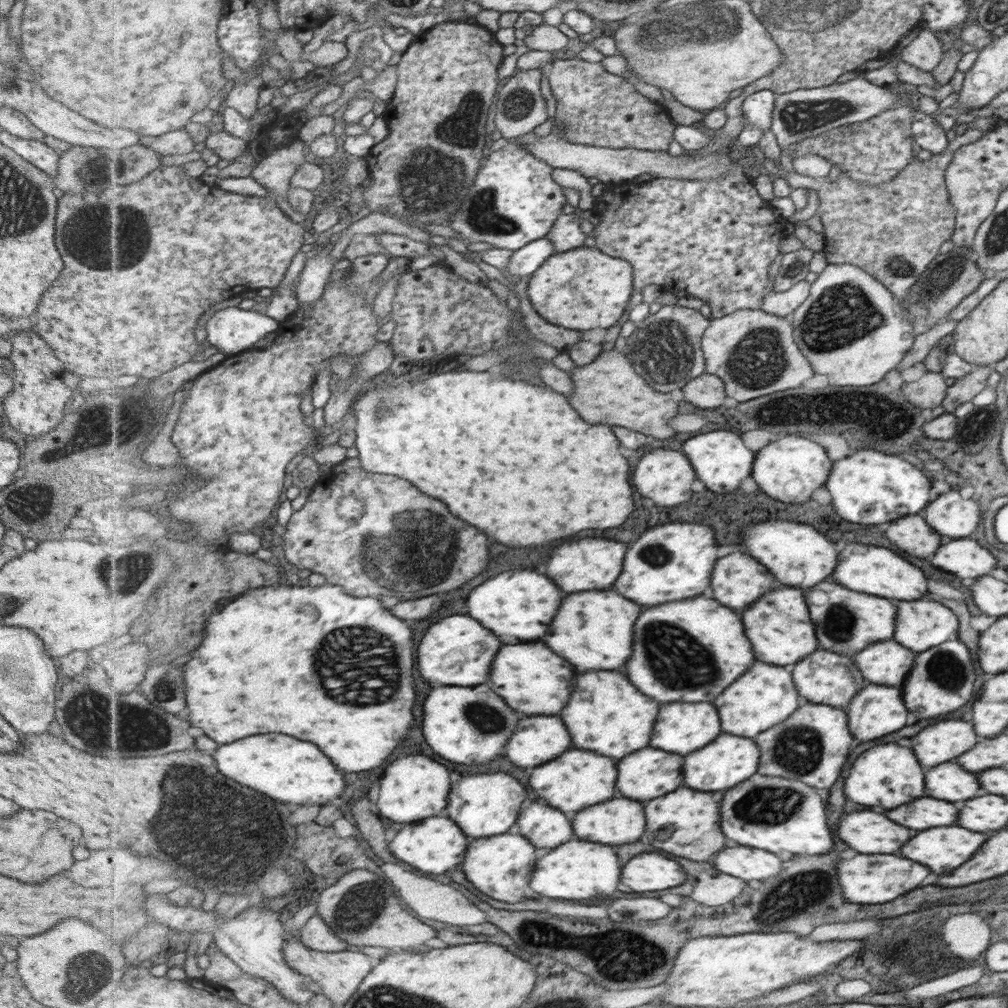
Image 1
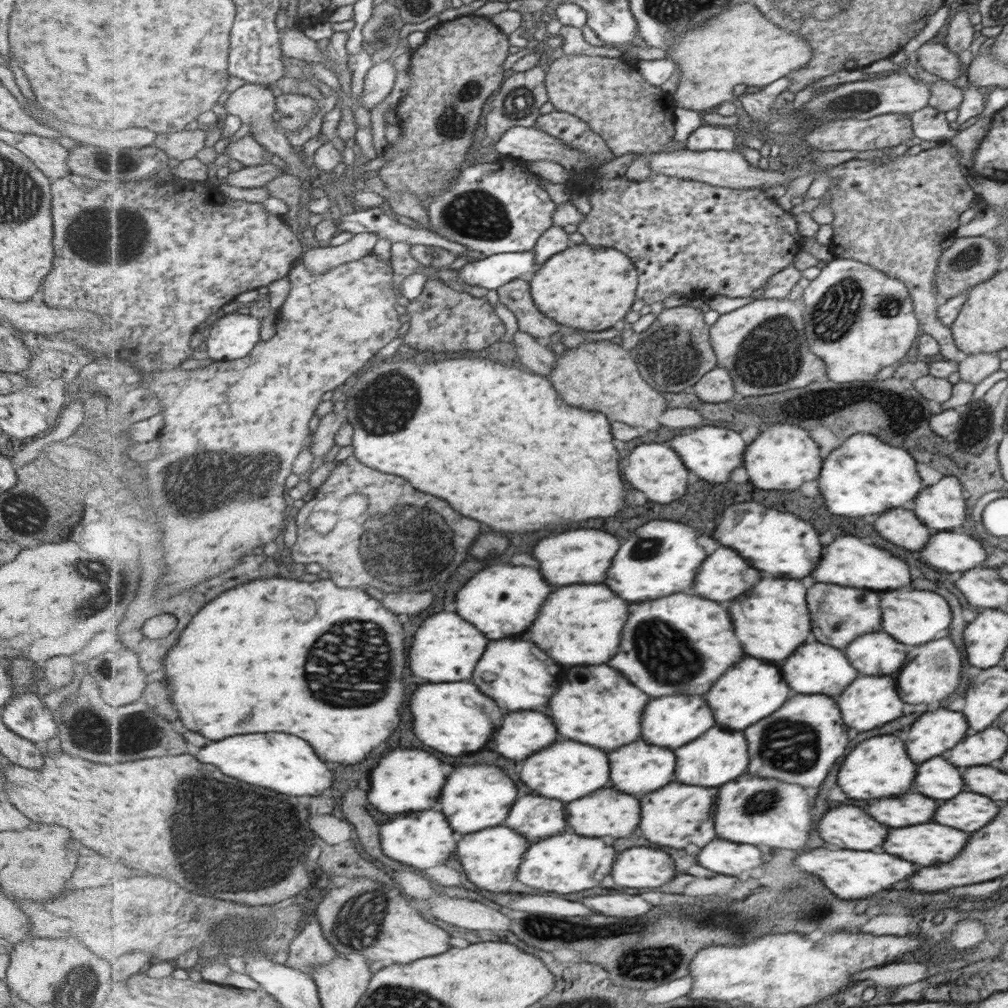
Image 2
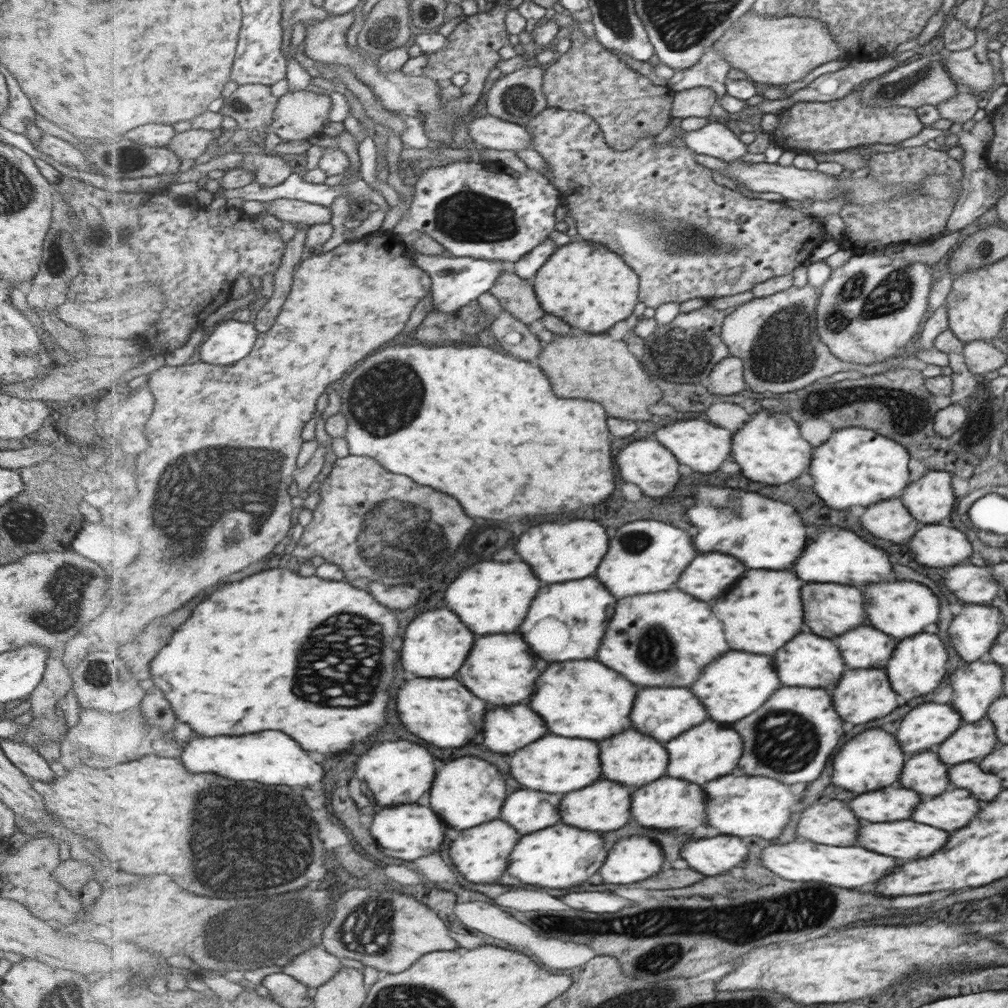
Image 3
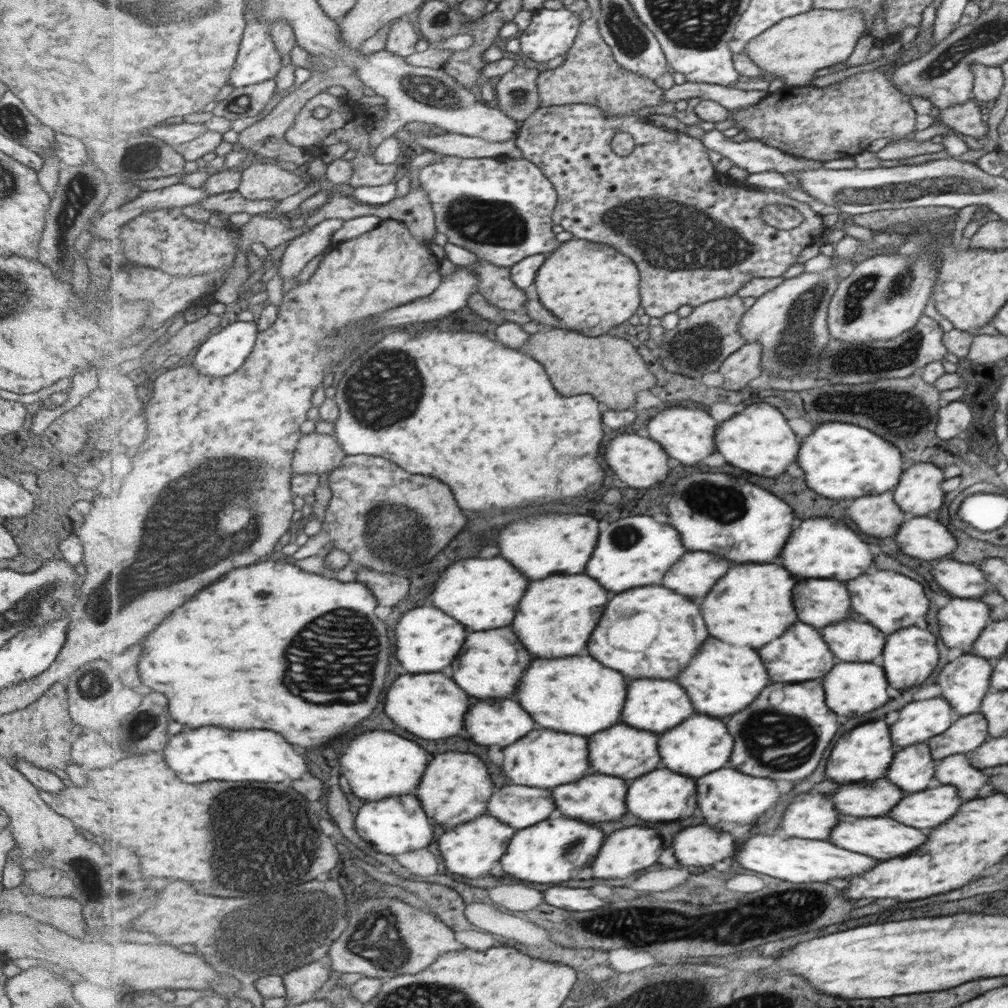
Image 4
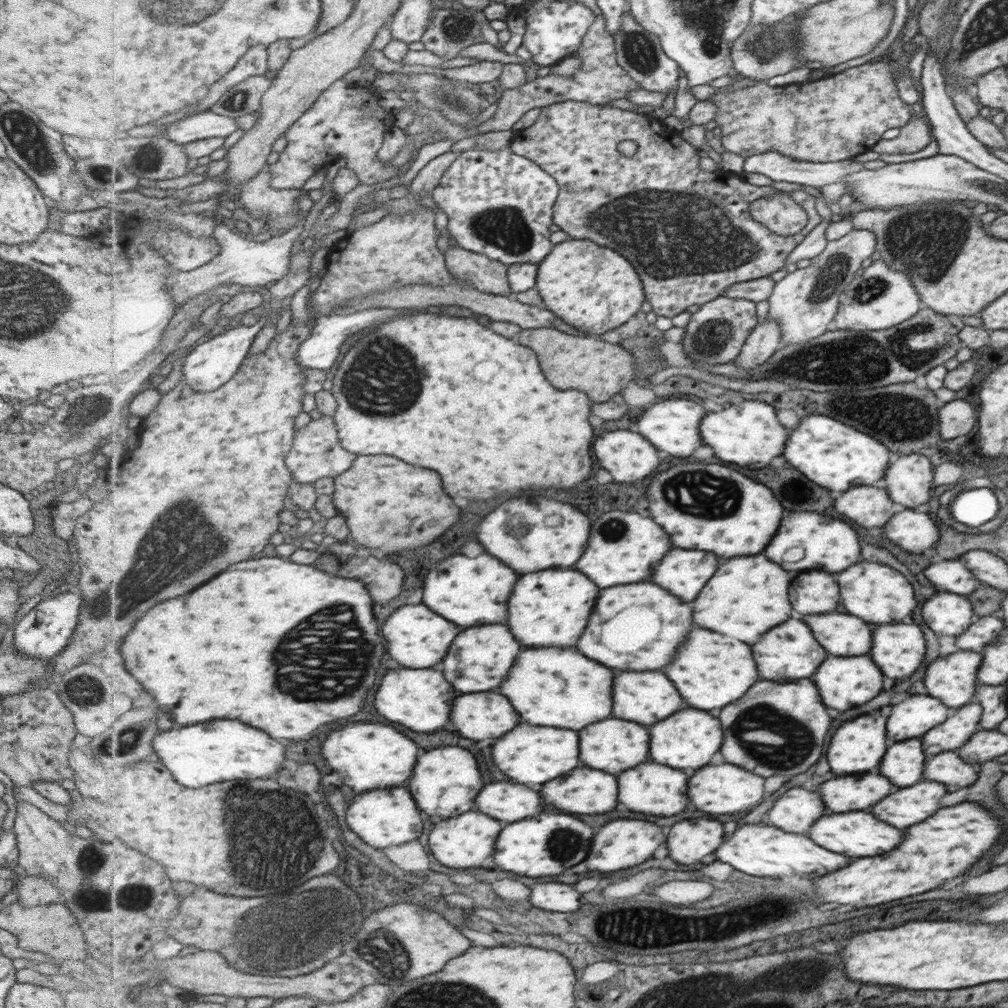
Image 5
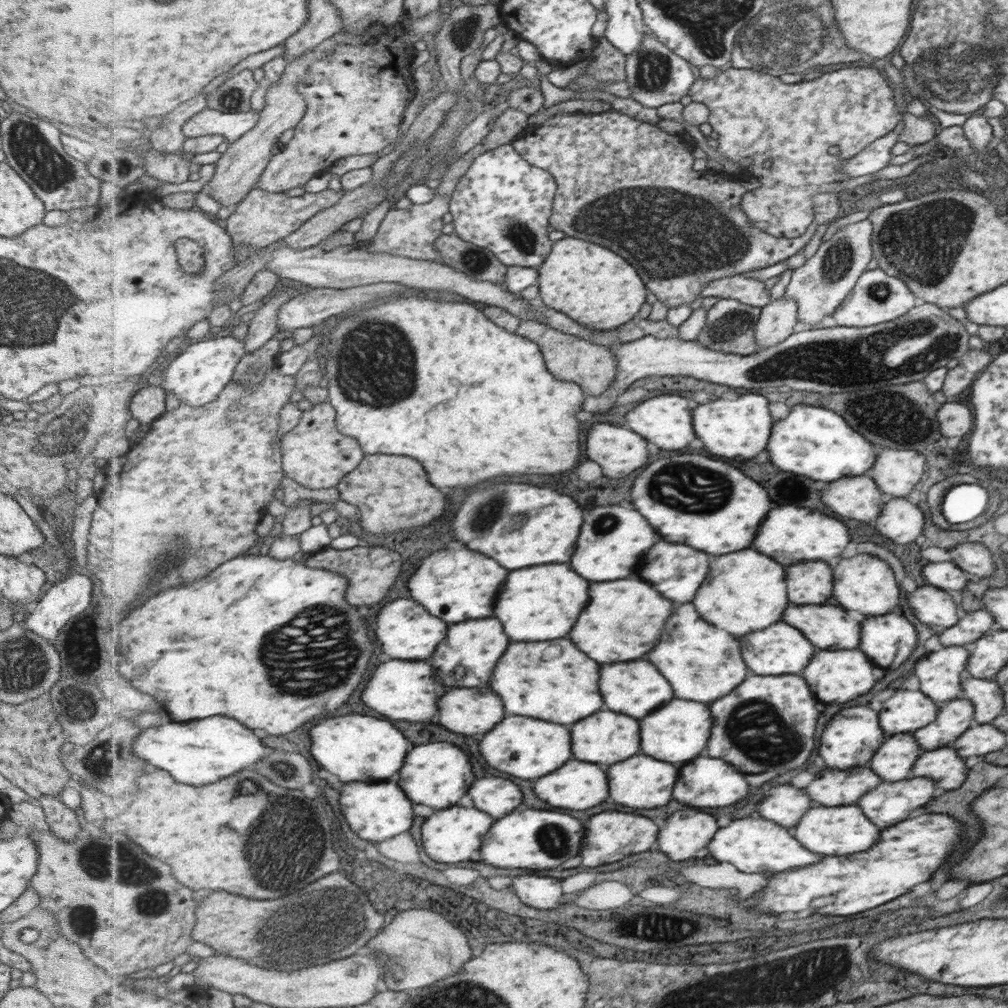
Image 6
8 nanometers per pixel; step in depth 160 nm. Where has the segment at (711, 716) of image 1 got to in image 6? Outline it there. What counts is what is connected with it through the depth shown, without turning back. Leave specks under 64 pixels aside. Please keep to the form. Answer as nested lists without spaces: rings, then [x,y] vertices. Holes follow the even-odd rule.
[[[647,660],[605,664],[601,674],[603,674],[601,676],[601,694],[605,694],[607,708],[623,712],[623,714],[629,714],[629,716],[633,716],[637,720],[643,720],[653,710],[661,708],[663,702],[667,704],[675,696],[669,680]]]

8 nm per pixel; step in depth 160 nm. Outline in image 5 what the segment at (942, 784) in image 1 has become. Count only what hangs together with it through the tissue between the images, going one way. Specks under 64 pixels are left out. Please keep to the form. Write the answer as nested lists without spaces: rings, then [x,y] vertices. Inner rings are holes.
[[[911,738],[903,742],[895,742],[889,748],[889,754],[885,754],[885,762],[881,762],[879,774],[885,774],[889,782],[899,784],[899,788],[913,786],[917,778],[921,778],[923,770],[923,752],[921,742]]]

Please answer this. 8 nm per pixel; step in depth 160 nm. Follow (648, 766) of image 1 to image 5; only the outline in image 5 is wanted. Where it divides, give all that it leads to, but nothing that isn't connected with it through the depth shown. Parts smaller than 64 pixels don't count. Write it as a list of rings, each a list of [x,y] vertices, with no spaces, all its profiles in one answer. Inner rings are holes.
[[[609,718],[605,722],[595,722],[581,732],[581,760],[591,768],[605,770],[609,774],[621,774],[647,762],[649,742],[651,734],[647,728],[635,722],[625,722],[621,718]]]

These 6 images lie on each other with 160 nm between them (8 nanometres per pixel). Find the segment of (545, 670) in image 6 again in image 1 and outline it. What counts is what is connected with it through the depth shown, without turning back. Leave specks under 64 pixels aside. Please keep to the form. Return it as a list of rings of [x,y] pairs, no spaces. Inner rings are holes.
[[[601,670],[587,672],[579,678],[579,686],[575,688],[569,706],[565,706],[565,714],[561,716],[569,726],[575,748],[593,750],[621,760],[649,746],[659,710],[661,704],[639,692],[625,674]]]

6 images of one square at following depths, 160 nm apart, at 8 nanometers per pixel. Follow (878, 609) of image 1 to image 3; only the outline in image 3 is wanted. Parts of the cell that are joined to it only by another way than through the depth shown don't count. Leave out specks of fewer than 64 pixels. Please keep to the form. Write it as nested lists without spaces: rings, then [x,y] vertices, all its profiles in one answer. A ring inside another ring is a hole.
[[[805,584],[805,626],[821,638],[835,638],[851,628],[863,624],[863,596],[861,590],[841,584]]]

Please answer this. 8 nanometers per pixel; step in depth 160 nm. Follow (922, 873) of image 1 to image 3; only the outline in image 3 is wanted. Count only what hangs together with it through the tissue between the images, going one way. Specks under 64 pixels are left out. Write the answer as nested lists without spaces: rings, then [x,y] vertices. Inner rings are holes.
[[[801,838],[786,844],[773,844],[773,846],[765,848],[762,860],[761,864],[786,881],[813,880],[813,882],[823,882],[828,886],[837,886],[837,888],[857,888],[867,882],[875,882],[875,880],[883,878],[885,874],[889,874],[897,866],[895,858],[869,852],[865,848],[827,846]]]

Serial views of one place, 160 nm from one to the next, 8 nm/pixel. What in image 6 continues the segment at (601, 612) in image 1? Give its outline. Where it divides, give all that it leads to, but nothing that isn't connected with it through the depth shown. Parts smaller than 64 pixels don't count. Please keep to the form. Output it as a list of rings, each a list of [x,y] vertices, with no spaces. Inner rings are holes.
[[[569,564],[533,566],[509,574],[509,582],[505,582],[495,616],[505,622],[505,632],[517,642],[555,640],[573,630],[573,624],[585,610],[587,602],[589,582],[581,578]]]

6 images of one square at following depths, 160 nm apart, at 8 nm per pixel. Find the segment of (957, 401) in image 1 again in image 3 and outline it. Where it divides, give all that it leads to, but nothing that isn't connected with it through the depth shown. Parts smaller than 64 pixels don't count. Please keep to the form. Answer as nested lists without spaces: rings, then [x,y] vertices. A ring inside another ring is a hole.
[[[977,340],[964,343],[962,358],[968,371],[974,374],[992,376],[1005,364],[1005,353],[1001,353],[990,342]]]

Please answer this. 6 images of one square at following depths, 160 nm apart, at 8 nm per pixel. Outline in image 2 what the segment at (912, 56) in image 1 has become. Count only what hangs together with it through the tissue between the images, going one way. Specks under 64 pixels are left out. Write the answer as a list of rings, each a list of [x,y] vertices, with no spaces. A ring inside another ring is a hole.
[[[923,43],[916,50],[916,62],[921,68],[935,74],[946,81],[953,81],[959,74],[959,61],[957,54],[953,54],[948,47],[940,43]]]

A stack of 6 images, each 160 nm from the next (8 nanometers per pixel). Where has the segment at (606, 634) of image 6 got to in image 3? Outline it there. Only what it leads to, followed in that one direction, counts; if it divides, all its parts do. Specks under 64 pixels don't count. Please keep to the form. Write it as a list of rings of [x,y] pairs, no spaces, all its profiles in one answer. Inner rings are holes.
[[[673,588],[659,594],[621,598],[605,636],[605,646],[601,646],[597,658],[625,674],[633,684],[687,688],[699,680],[707,664],[729,650],[731,648],[713,606]]]

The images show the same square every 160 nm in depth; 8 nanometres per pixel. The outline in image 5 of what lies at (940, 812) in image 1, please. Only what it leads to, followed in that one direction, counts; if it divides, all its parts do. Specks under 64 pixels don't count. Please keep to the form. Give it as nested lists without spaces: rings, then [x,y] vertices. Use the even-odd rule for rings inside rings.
[[[857,774],[827,780],[819,786],[821,798],[825,798],[825,807],[831,812],[849,812],[849,810],[867,810],[879,800],[883,800],[891,790],[887,778],[879,774]]]

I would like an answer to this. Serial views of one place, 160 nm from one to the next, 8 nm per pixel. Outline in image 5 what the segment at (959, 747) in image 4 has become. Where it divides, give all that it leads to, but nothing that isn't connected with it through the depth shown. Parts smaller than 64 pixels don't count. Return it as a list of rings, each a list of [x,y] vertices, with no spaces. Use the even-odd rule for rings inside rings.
[[[973,702],[953,709],[940,725],[933,726],[929,734],[921,738],[921,742],[925,742],[925,754],[939,754],[963,746],[967,738],[978,731],[982,712],[979,703]]]

